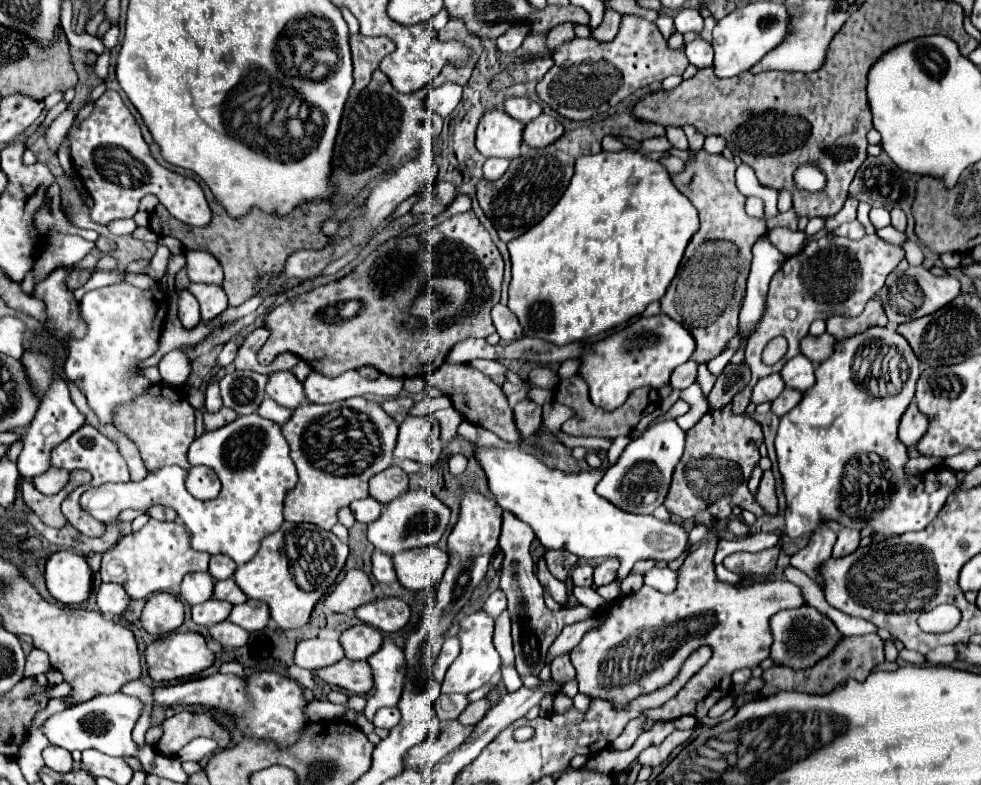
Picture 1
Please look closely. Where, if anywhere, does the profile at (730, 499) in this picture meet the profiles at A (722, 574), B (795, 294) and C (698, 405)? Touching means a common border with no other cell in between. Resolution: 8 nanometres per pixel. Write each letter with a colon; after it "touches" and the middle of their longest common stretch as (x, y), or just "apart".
A: apart
B: touches (734, 411)
C: touches (699, 420)

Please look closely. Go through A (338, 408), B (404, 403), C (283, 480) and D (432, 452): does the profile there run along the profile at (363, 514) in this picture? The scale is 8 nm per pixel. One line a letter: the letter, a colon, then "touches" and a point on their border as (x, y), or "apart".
A: touches (358, 499)
B: apart
C: apart
D: apart

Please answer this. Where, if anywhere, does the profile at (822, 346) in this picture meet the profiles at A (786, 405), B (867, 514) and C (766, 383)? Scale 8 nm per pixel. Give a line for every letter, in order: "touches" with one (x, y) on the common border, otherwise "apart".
A: apart
B: touches (830, 355)
C: apart

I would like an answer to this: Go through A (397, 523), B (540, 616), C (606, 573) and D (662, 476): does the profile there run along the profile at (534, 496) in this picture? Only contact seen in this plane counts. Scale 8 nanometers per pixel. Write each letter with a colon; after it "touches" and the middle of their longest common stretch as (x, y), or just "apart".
A: apart
B: touches (522, 520)
C: touches (613, 558)
D: touches (614, 503)

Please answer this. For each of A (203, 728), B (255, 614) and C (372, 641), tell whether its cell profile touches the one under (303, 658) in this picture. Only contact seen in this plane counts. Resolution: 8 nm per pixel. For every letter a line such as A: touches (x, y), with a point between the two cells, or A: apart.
A: apart
B: apart
C: touches (341, 646)

